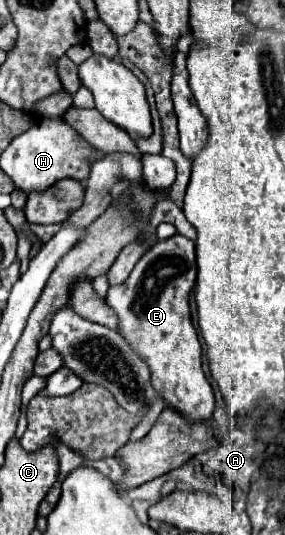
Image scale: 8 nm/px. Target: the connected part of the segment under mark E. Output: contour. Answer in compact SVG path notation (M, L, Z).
M173 235L169 239L159 239L135 265L131 275L119 287L109 287L107 305L115 309L119 317L119 333L131 343L131 347L147 361L151 369L151 381L155 391L165 399L167 405L175 407L183 415L193 421L207 421L213 415L215 393L209 385L203 365L201 365L201 343L197 331L191 323L189 313L189 295L195 287L197 279L197 263L195 263L195 243L183 235Z

